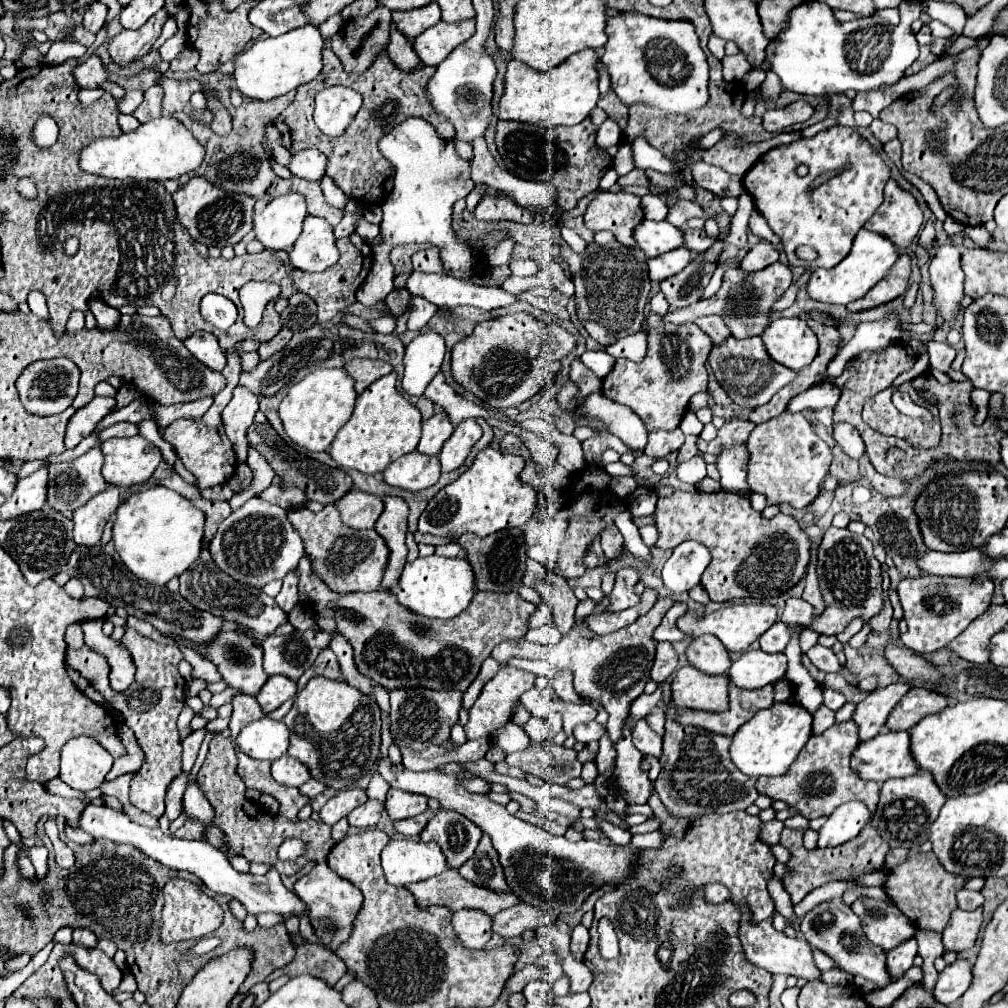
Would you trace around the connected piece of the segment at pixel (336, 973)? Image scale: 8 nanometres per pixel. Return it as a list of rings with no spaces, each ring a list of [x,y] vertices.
[[[301,934],[299,936],[291,936],[291,942],[295,946],[295,958],[291,964],[287,964],[281,970],[275,970],[267,982],[287,974],[289,978],[301,976],[301,974],[311,974],[321,978],[323,982],[327,982],[329,986],[335,986],[335,982],[345,974],[345,964],[343,960],[339,960],[331,950],[327,950],[321,944],[315,942],[307,942]]]

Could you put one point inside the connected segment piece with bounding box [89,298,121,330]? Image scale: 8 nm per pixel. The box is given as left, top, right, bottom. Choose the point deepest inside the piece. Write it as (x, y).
(107, 317)

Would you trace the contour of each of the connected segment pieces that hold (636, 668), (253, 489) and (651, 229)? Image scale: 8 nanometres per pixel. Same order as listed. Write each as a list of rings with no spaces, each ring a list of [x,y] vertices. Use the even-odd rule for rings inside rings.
[[[659,598],[655,606],[641,616],[637,622],[621,628],[619,632],[597,636],[593,640],[583,638],[575,628],[571,630],[569,636],[565,636],[555,648],[533,644],[527,640],[505,640],[499,646],[493,648],[491,656],[503,666],[511,658],[527,658],[527,660],[545,660],[545,658],[555,658],[555,664],[559,668],[567,668],[573,674],[573,686],[575,692],[583,698],[591,700],[601,700],[603,706],[607,706],[609,712],[609,722],[607,722],[607,732],[611,742],[615,742],[621,736],[621,728],[627,720],[629,706],[631,702],[643,694],[643,688],[649,678],[649,668],[655,658],[655,646],[657,642],[651,638],[653,630],[661,624],[665,612],[673,606],[671,598]]]
[[[249,448],[249,460],[247,460],[247,464],[249,464],[249,468],[251,468],[251,472],[253,472],[251,486],[229,500],[229,506],[231,506],[231,508],[239,508],[239,506],[245,504],[249,498],[259,496],[259,494],[273,482],[275,472],[271,470],[271,466],[269,466],[267,462],[263,462],[263,456],[259,456],[257,450]]]
[[[641,220],[633,232],[633,238],[647,258],[661,256],[683,244],[683,232],[665,220]]]

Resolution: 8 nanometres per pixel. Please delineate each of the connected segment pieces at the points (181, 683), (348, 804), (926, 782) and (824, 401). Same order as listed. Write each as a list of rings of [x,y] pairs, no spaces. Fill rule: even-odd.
[[[126,627],[125,634],[119,640],[133,656],[133,664],[137,668],[133,684],[125,692],[115,692],[109,686],[109,664],[107,658],[93,652],[89,646],[79,650],[67,650],[67,664],[75,668],[89,684],[103,694],[103,698],[123,716],[123,722],[133,730],[145,760],[143,768],[139,768],[131,780],[129,798],[135,808],[159,818],[163,816],[165,790],[171,780],[181,774],[181,740],[177,732],[177,716],[185,704],[185,680],[179,676],[177,666],[183,660],[183,654],[173,644],[157,644],[155,640],[142,636],[136,630]]]
[[[353,788],[353,790],[345,790],[339,792],[337,796],[333,796],[321,810],[319,810],[319,818],[323,824],[333,826],[335,822],[339,822],[341,818],[345,818],[353,808],[361,806],[367,802],[367,794],[361,788]]]
[[[919,770],[909,778],[887,780],[881,786],[879,796],[881,798],[877,804],[877,812],[871,818],[871,826],[879,832],[879,836],[883,836],[883,840],[887,840],[891,848],[919,848],[929,838],[931,824],[937,820],[937,814],[945,804],[945,794],[937,788],[933,776],[925,770]]]
[[[825,382],[819,386],[813,386],[801,394],[797,394],[789,404],[787,404],[787,412],[795,414],[795,412],[803,412],[805,408],[835,408],[837,400],[839,400],[841,392],[833,382]]]

